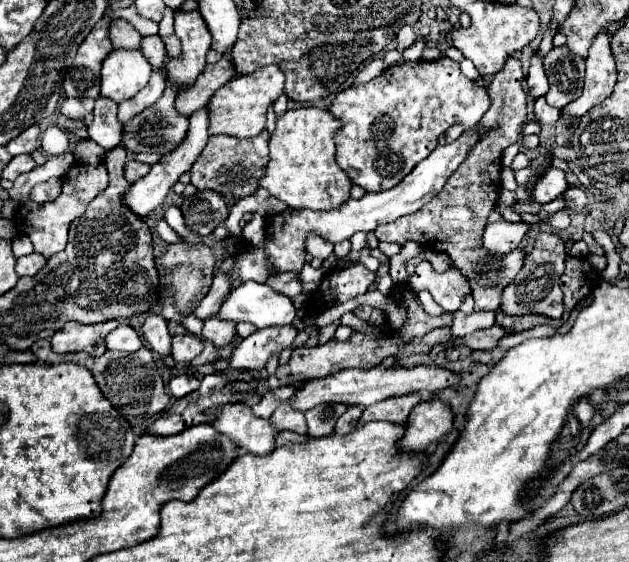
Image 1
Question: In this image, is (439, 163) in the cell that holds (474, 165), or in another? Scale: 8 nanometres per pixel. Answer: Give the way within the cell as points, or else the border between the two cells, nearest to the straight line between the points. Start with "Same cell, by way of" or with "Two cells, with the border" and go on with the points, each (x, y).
Two cells, with the border (440, 191), (442, 191), (448, 179), (454, 174), (454, 171), (461, 167), (461, 164), (468, 158), (470, 151), (477, 146), (481, 139)

